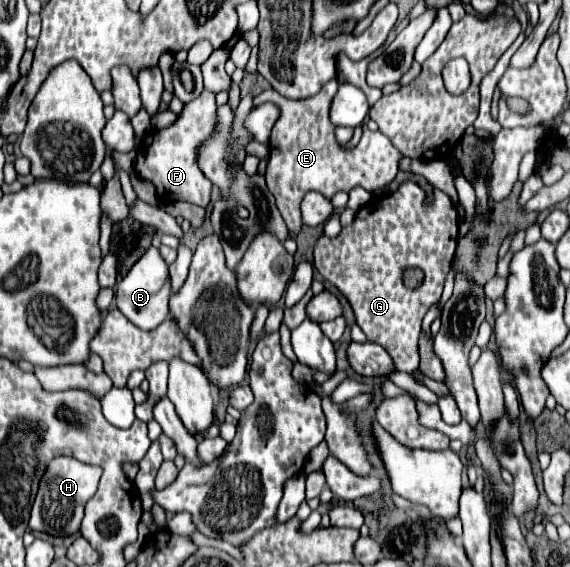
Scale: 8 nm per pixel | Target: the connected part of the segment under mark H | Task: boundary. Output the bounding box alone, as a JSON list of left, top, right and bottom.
[29,456,101,536]

